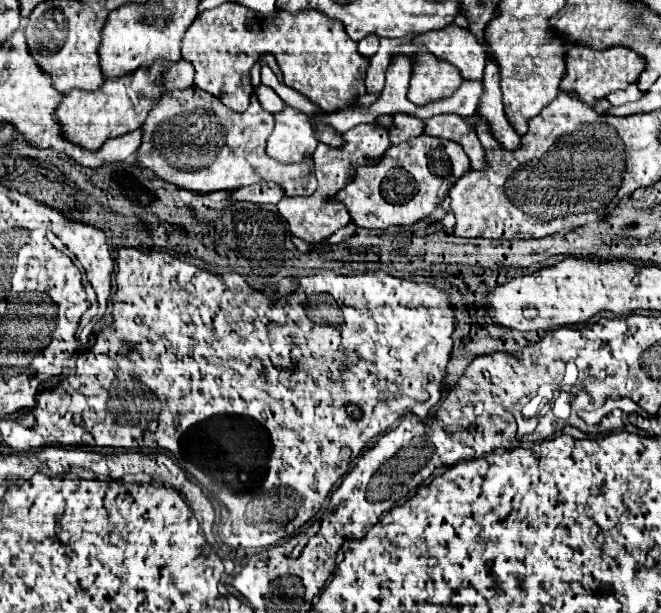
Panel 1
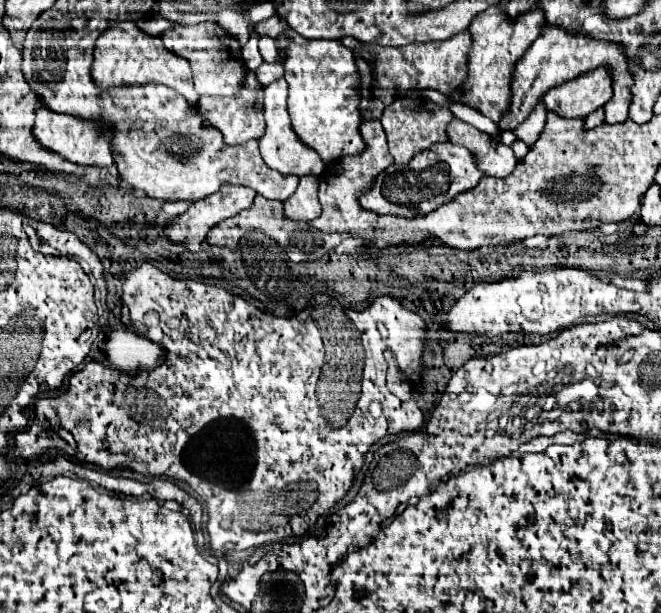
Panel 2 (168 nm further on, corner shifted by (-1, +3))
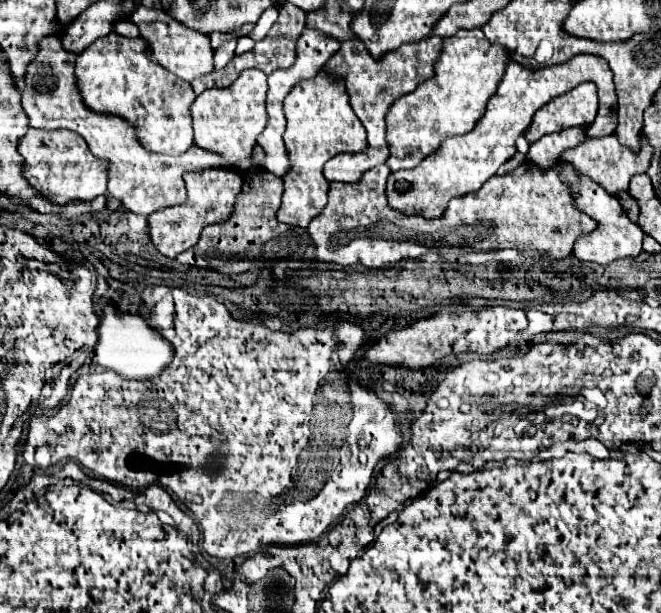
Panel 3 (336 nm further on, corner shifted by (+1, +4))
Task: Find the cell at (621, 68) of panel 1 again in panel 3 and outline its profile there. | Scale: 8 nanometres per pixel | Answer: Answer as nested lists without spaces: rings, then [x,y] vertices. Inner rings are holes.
[[[579,84],[577,88],[565,92],[565,96],[553,98],[545,108],[541,108],[531,126],[525,132],[529,144],[539,140],[545,134],[559,132],[569,126],[591,124],[597,114],[597,86],[595,84]]]

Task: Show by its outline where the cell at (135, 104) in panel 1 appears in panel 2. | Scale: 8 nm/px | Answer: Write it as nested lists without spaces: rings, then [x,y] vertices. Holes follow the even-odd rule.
[[[37,109],[35,125],[33,125],[33,137],[35,141],[53,153],[59,153],[63,159],[77,163],[77,165],[95,165],[95,167],[111,167],[113,157],[109,151],[109,141],[111,129],[95,129],[95,125],[87,125],[85,121],[75,121],[75,117],[59,117],[57,113],[45,113],[45,109]]]

